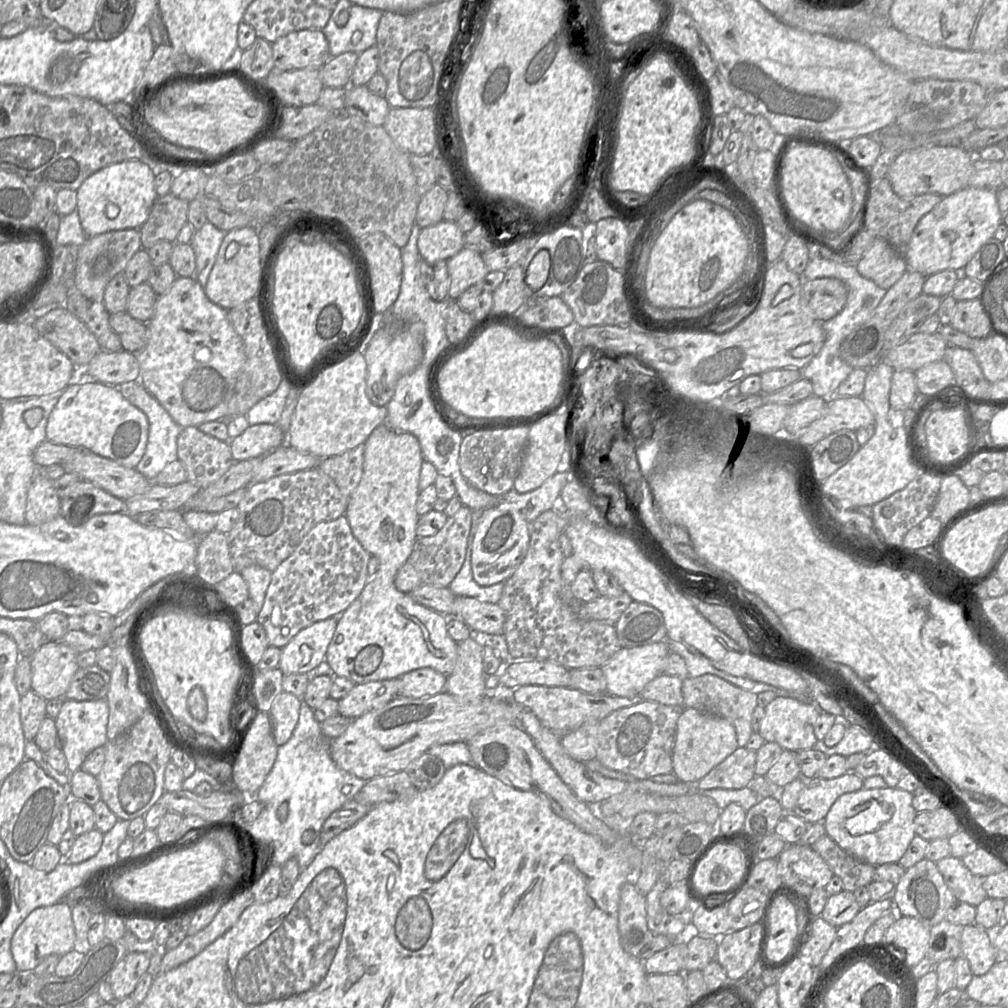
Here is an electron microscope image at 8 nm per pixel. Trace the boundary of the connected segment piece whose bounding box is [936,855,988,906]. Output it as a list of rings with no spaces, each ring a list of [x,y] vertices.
[[[949,855],[937,861],[936,866],[957,900],[977,906],[988,897],[983,887],[985,877],[974,875],[962,858]]]

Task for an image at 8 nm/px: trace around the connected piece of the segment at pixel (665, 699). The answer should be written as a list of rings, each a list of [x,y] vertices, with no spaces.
[[[660,674],[649,682],[640,693],[644,701],[652,701],[668,706],[682,706],[683,679],[668,674]]]

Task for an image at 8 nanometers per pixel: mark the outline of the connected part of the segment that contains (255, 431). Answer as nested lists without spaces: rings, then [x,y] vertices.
[[[278,424],[250,425],[239,436],[229,440],[234,462],[262,457],[283,444],[285,434]]]

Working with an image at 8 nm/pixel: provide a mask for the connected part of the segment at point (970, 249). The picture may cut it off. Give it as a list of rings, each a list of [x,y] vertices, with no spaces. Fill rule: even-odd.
[[[965,186],[942,197],[941,201],[917,223],[906,247],[908,270],[928,277],[943,270],[962,272],[974,254],[991,238],[1003,222],[997,190]]]

